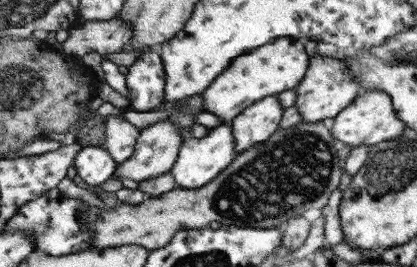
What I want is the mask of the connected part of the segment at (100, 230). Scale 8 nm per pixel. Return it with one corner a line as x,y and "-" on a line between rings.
322,121
299,122
288,128
279,128
271,137
253,147
236,154
233,161
215,179
197,189
175,188
159,197
147,197
141,203
121,204
115,208
106,206
101,210
89,207
85,222
94,231
92,247
105,249
122,245
137,244
154,250
165,247
174,233
182,229
207,228
211,221
219,221
223,226
252,227
269,229
283,226
288,219
302,215
307,209
322,209
327,205
333,191
337,190
342,173
342,162
337,155
335,139

